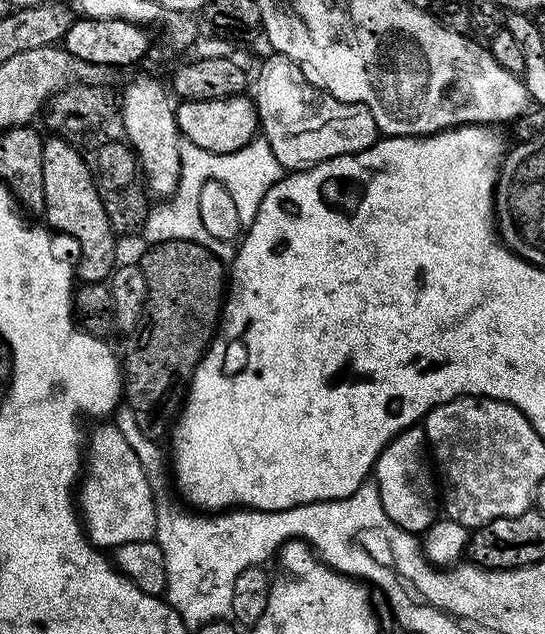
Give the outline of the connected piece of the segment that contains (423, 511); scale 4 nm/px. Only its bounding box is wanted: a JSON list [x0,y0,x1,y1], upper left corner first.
[374,426,438,533]

